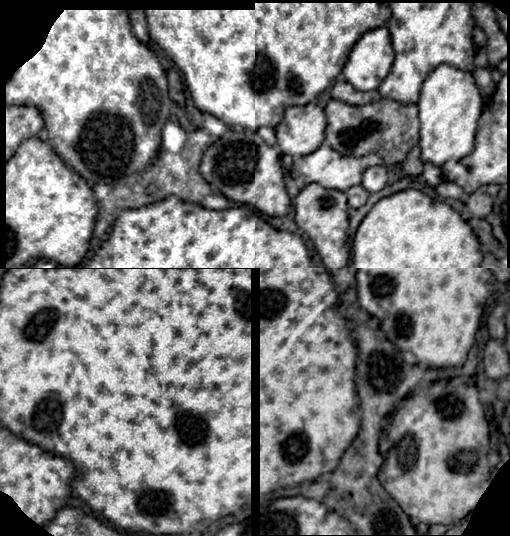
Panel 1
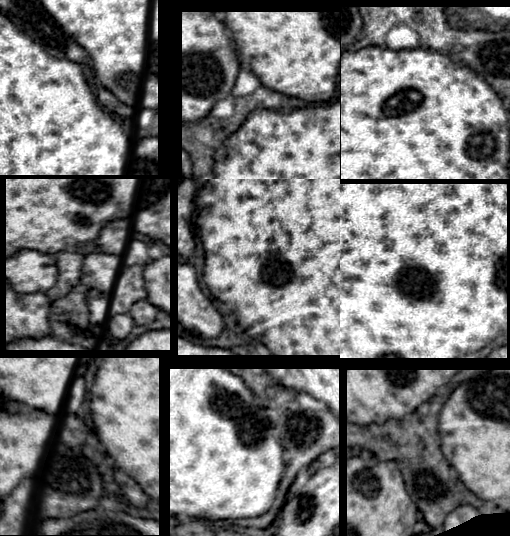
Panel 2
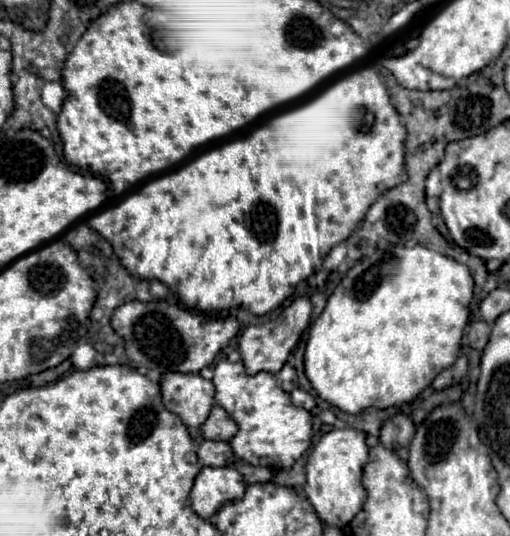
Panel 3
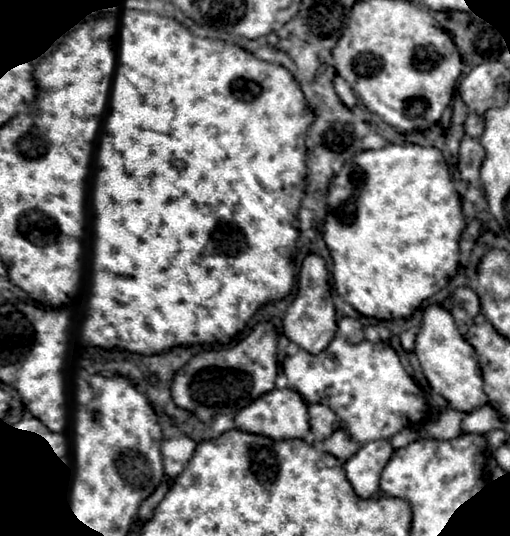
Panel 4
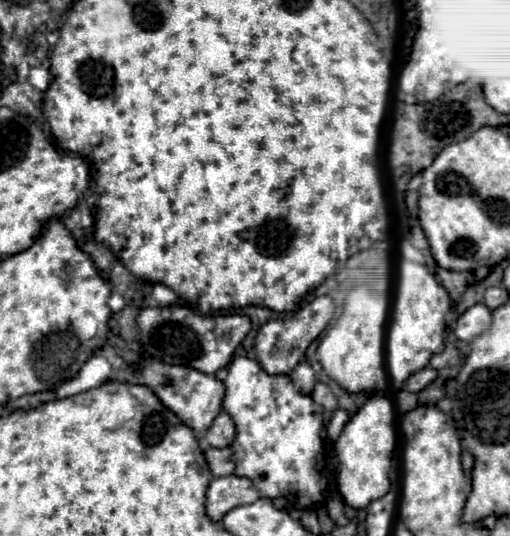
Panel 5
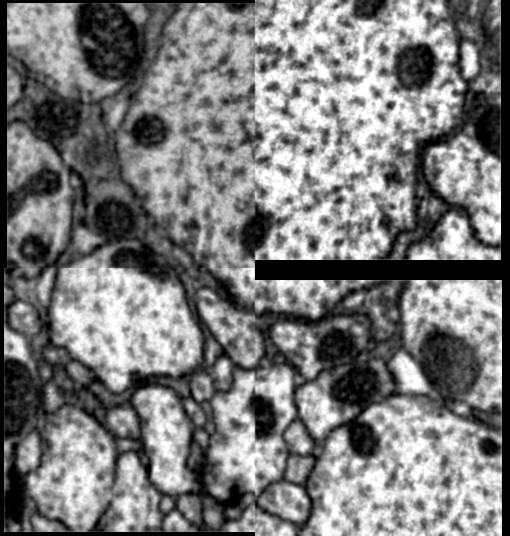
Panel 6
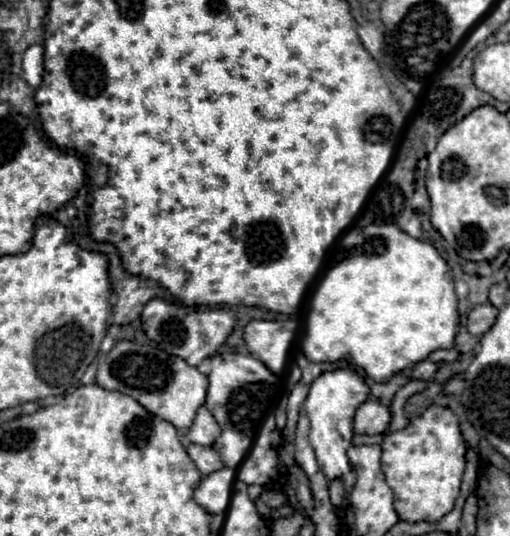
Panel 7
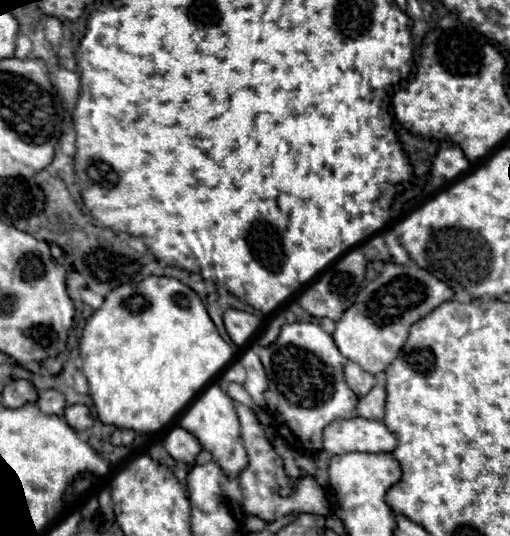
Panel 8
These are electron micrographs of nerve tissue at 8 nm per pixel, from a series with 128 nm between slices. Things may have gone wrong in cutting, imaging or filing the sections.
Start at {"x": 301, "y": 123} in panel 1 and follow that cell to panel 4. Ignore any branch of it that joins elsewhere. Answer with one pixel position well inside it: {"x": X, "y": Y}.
{"x": 282, "y": 413}

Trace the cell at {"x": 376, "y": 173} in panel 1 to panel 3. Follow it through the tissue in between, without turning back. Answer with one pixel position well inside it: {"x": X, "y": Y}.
{"x": 302, "y": 399}

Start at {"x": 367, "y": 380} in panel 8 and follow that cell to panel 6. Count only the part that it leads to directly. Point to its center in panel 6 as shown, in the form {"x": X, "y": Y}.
{"x": 298, "y": 442}

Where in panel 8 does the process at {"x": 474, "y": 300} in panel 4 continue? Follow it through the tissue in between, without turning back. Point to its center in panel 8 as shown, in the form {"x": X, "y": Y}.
{"x": 179, "y": 446}

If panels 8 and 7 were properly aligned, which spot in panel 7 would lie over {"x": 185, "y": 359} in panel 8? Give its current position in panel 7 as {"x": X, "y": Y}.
{"x": 344, "y": 308}

